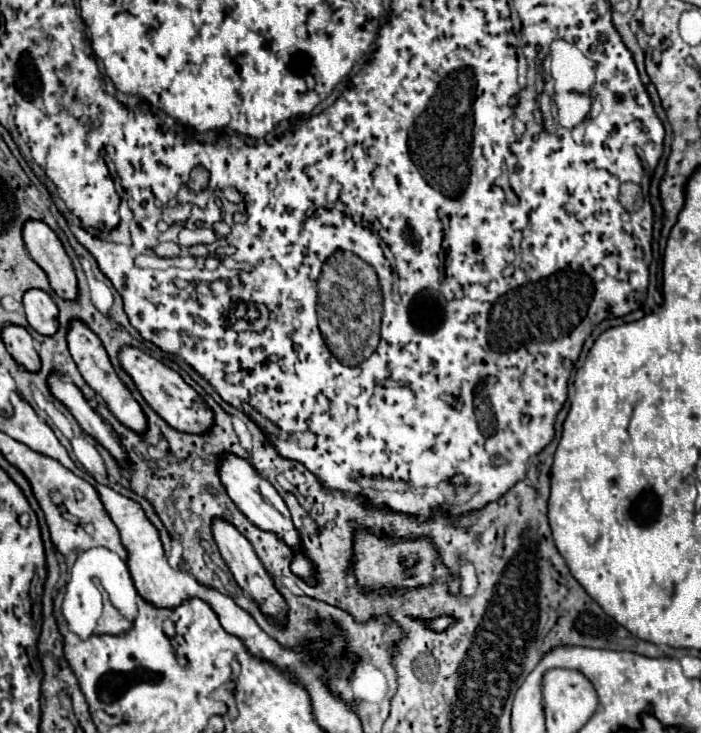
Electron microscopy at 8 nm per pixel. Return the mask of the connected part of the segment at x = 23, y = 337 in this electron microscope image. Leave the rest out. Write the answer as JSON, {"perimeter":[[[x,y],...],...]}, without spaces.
{"perimeter":[[[6,326],[2,330],[2,340],[12,354],[12,358],[26,368],[28,372],[38,372],[40,370],[40,356],[34,348],[32,336],[26,332],[22,326]]]}

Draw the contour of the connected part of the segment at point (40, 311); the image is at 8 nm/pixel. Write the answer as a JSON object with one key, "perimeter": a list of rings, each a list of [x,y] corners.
{"perimeter":[[[28,290],[24,294],[24,310],[28,324],[42,336],[54,336],[58,332],[58,308],[52,298],[42,290]]]}

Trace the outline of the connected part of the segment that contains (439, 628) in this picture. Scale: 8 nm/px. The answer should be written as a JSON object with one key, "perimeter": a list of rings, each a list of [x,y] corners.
{"perimeter":[[[446,614],[436,616],[436,618],[432,618],[432,620],[424,620],[424,626],[430,628],[430,630],[434,630],[434,632],[444,632],[444,630],[448,630],[452,624],[454,624],[454,618],[452,618],[452,616],[446,616]]]}

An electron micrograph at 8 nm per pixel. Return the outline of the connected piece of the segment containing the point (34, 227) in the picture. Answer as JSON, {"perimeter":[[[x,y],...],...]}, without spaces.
{"perimeter":[[[30,220],[28,224],[24,224],[24,242],[30,256],[48,274],[54,292],[64,300],[76,300],[78,298],[76,272],[58,236],[44,222]]]}

